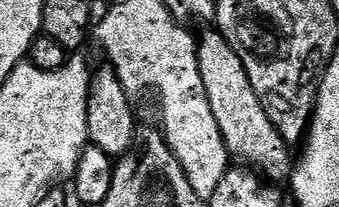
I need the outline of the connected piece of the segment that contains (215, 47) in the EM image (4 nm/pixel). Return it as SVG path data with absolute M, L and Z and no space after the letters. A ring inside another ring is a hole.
M211 29L204 36L199 36L196 45L198 57L198 73L202 73L202 85L206 89L206 97L210 101L210 110L214 112L214 121L218 121L218 129L224 138L229 156L239 161L245 168L259 173L269 184L287 184L294 170L294 155L291 155L289 144L274 129L270 117L266 117L266 109L262 109L262 101L250 85L250 73L246 73L246 65L242 65L242 57L226 41L219 30Z

